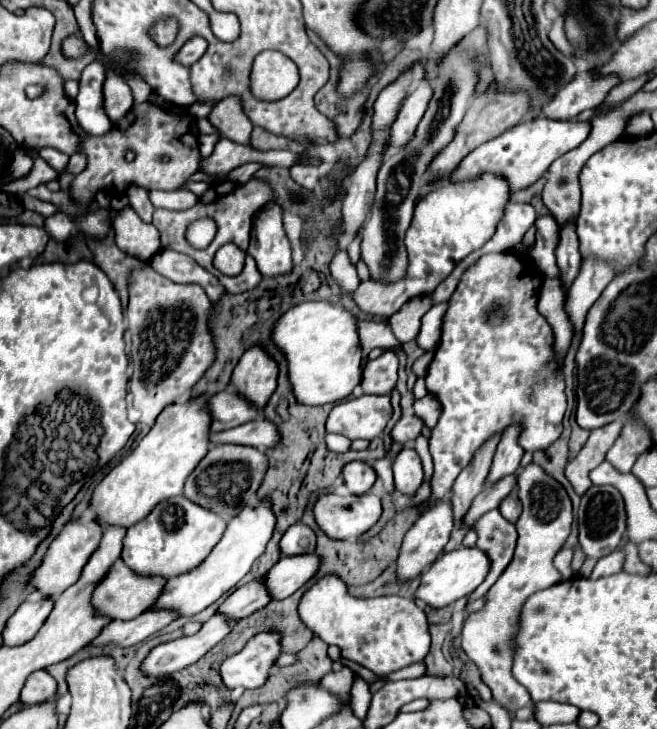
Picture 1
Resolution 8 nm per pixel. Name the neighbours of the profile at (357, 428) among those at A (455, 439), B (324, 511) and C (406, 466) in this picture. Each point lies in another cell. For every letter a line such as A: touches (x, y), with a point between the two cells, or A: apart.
A: apart
B: apart
C: apart

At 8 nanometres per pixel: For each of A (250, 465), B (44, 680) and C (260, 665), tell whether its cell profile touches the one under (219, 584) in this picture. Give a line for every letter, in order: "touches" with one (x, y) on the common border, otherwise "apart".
A: touches (239, 511)
B: apart
C: apart

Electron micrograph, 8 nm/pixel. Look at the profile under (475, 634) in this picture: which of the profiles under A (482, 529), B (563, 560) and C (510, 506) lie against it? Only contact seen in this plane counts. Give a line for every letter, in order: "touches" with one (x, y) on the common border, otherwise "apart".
A: touches (509, 563)
B: touches (555, 566)
C: touches (521, 504)

